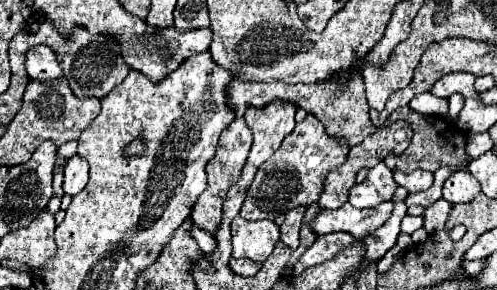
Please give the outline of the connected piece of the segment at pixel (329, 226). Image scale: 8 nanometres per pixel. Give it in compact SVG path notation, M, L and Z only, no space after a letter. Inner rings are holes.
M346 202L342 208L336 210L324 210L314 222L310 222L312 230L316 234L330 234L330 232L348 232L354 238L360 238L362 232L374 232L380 228L394 210L394 202L382 202L376 208L354 208L350 202Z

